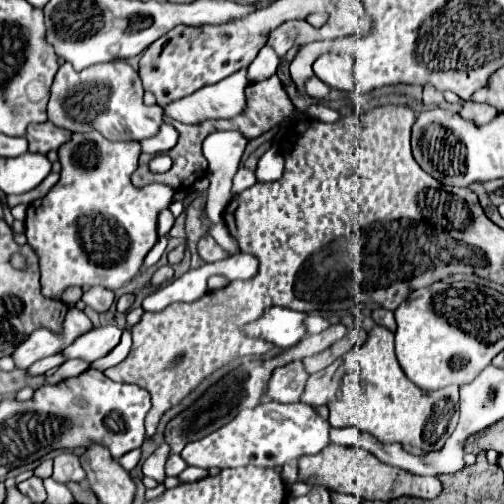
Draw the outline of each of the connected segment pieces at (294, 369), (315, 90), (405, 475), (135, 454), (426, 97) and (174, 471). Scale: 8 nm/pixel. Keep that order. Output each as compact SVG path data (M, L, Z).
M299 360L289 362L289 364L273 370L273 374L265 386L265 396L269 400L281 402L281 404L299 402L299 396L303 394L307 378L309 378L309 374L305 372L305 368Z
M311 76L309 80L305 80L305 92L309 96L315 96L319 100L323 100L327 94L329 94L329 88L317 78L317 76Z
M329 442L319 454L299 458L299 480L311 486L325 486L335 492L353 494L365 500L383 500L389 502L399 496L417 496L417 498L435 498L441 492L441 482L433 476L415 476L407 470L379 462L365 450L353 446L339 446Z
M137 448L137 450L133 450L133 452L127 452L123 458L119 458L119 464L121 464L125 470L133 470L133 468L137 466L139 458L141 458L141 450Z
M427 84L425 90L423 90L423 102L425 102L427 106L439 106L439 104L443 104L443 96L441 96L441 92L437 92L431 84Z
M169 454L167 462L165 462L165 474L167 476L177 476L179 472L185 470L185 460L179 456L179 454Z

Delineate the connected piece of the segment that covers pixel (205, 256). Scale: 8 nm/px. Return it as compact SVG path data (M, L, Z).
M208 232L205 233L198 243L198 253L206 263L216 262L229 257Z

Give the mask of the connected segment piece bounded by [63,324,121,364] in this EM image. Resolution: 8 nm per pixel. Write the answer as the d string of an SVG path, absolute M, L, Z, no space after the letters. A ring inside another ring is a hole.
M99 326L99 328L93 328L91 332L79 336L73 344L69 344L65 350L63 350L63 356L65 360L69 358L81 358L85 360L87 364L107 356L121 340L121 330L117 326Z

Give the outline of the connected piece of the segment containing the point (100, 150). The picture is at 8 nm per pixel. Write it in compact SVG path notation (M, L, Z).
M99 132L73 134L73 138L59 148L59 182L47 196L29 204L25 218L27 244L39 258L41 286L47 298L59 300L67 286L103 286L107 290L117 290L137 276L143 258L157 242L157 216L161 210L169 208L175 194L173 188L163 184L147 184L145 188L135 188L131 184L139 154L139 142L111 142L99 136Z

